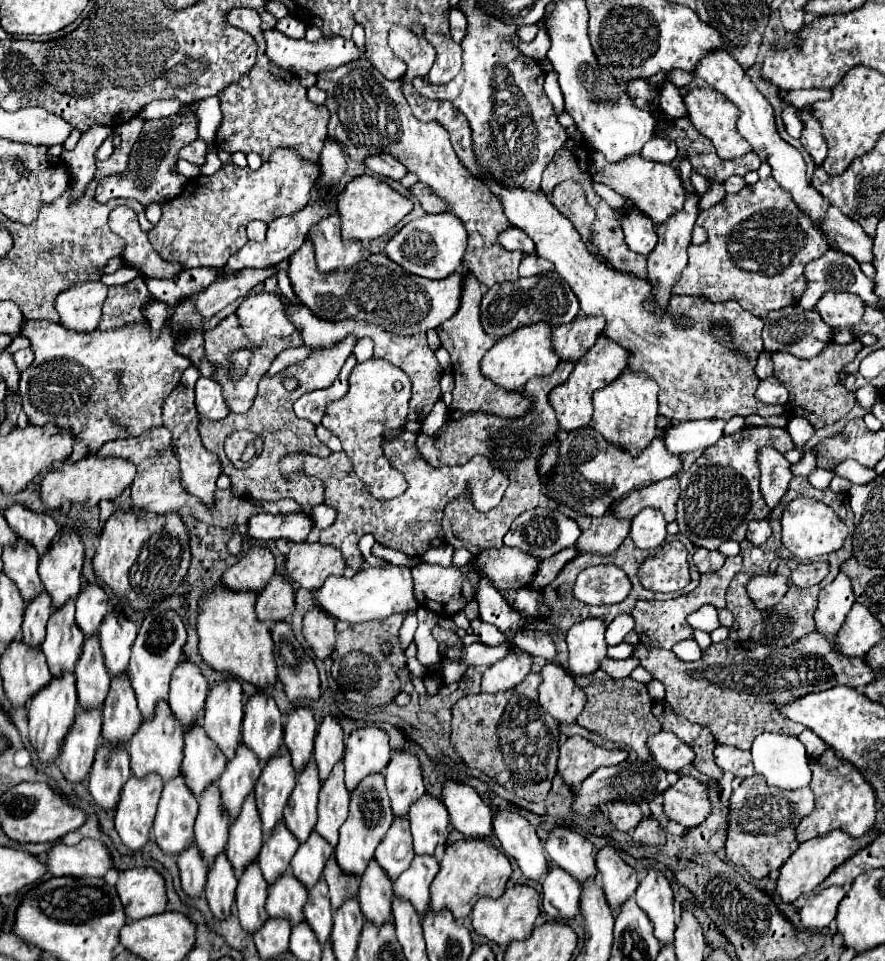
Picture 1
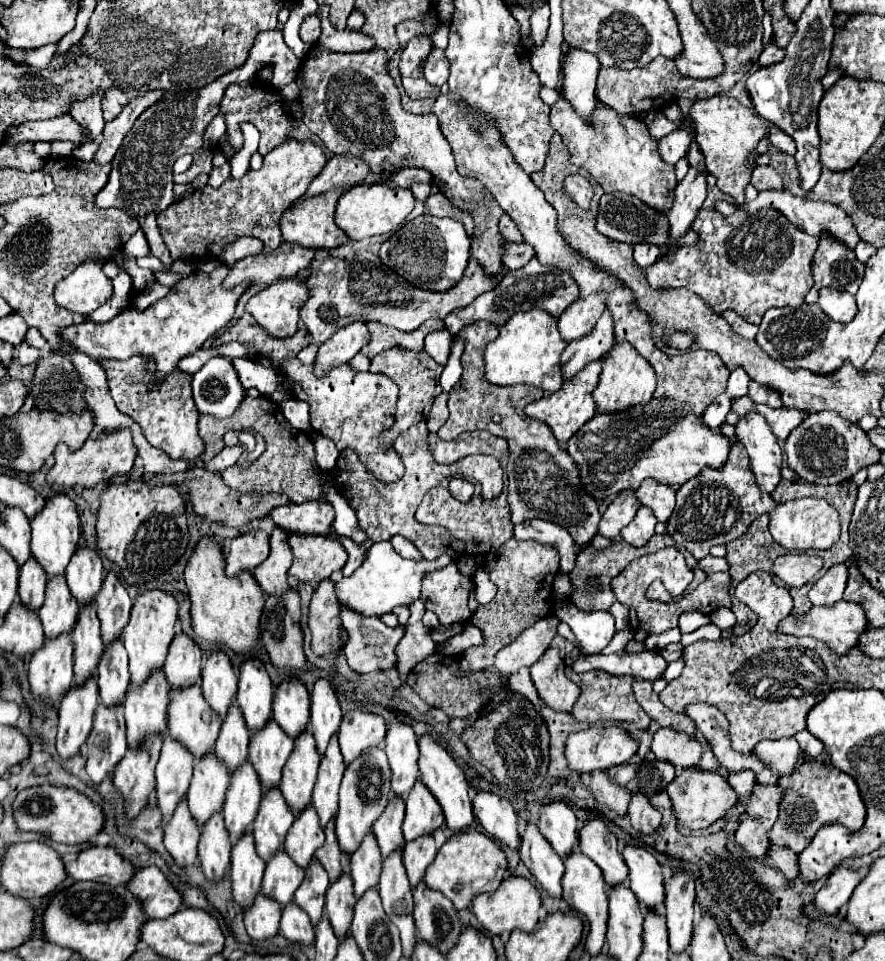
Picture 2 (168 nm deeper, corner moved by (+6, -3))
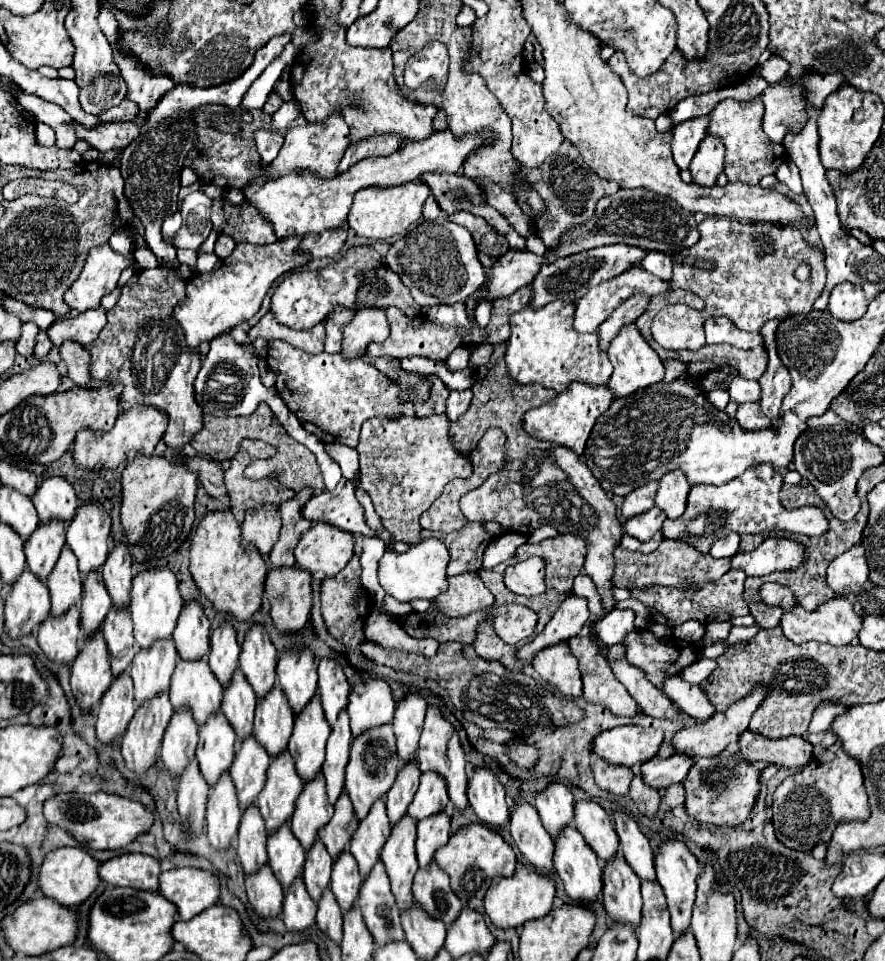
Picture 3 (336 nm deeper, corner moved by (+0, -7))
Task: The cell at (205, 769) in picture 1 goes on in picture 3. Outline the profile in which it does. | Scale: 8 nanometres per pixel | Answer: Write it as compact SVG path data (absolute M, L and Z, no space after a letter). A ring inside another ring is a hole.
M179 660L171 678L169 700L175 712L179 708L191 708L191 716L195 716L197 726L203 726L221 710L223 688L213 676L207 660Z

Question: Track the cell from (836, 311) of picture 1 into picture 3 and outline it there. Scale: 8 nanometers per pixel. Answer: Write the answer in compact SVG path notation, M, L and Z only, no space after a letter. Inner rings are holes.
M851 282L837 284L829 296L829 312L843 322L863 318L867 312L867 306L869 306L869 300L865 298L863 290Z

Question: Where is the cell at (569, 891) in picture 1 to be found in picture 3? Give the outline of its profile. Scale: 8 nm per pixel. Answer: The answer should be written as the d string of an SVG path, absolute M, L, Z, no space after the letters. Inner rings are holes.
M517 804L513 808L509 830L519 852L535 868L535 872L553 876L555 874L555 864L553 864L555 840L545 832L541 818L531 804Z

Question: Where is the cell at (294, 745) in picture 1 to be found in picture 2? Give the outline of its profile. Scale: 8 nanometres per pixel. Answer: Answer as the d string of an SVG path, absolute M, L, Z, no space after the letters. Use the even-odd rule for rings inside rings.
M295 676L283 680L273 696L273 718L291 736L299 736L309 724L309 692Z

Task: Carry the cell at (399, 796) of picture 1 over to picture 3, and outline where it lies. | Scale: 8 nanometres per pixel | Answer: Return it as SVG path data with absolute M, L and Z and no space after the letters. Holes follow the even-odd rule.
M411 694L397 704L393 730L395 730L395 738L397 738L399 758L405 764L415 762L415 750L417 750L419 736L423 730L425 710L427 710L425 698L417 696L417 694Z

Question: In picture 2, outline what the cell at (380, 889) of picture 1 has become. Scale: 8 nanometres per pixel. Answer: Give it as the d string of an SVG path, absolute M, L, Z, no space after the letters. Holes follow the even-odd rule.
M369 832L361 846L351 854L351 878L355 882L355 896L361 898L367 888L377 886L379 872L381 872L381 852L377 838Z

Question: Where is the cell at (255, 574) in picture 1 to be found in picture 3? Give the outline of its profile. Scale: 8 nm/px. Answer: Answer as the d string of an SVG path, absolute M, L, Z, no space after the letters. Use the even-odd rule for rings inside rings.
M263 506L257 512L247 512L245 522L241 526L241 544L245 546L255 546L261 556L267 556L273 548L273 544L279 538L281 530L281 518L279 512L271 506Z

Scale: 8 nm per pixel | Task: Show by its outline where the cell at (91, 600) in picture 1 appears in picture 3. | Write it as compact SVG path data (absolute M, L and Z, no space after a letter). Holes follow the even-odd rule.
M83 504L67 528L67 546L79 560L79 572L89 574L101 570L109 548L111 518L97 504Z

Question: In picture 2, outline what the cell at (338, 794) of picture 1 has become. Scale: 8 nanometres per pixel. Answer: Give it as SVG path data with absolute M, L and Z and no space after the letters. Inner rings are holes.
M337 734L329 740L329 746L321 758L317 782L313 788L313 806L317 808L317 814L321 818L321 824L325 826L337 812L337 792L341 784L341 776L345 770L345 762L339 750Z

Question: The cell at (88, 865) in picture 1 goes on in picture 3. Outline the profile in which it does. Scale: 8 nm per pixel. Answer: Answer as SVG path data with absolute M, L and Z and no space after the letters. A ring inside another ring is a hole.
M121 854L99 866L99 878L111 886L157 890L159 860L145 854Z

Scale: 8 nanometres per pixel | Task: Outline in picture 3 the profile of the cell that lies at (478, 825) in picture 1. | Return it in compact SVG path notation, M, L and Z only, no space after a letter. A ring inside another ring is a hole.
M433 706L427 708L425 726L423 726L421 740L419 740L419 750L417 750L417 762L419 762L421 772L433 770L435 774L445 778L449 800L455 804L457 812L463 812L469 806L469 802L467 802L467 772L465 772L467 762L465 762L465 754L463 754L459 736L455 732L455 728L445 718L441 718L439 710L433 708Z

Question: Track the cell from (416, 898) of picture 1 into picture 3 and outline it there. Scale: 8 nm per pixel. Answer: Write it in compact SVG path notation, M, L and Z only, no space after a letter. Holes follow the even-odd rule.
M445 812L431 816L427 820L421 820L417 824L417 860L419 868L425 868L433 854L447 844L449 840L449 816Z

